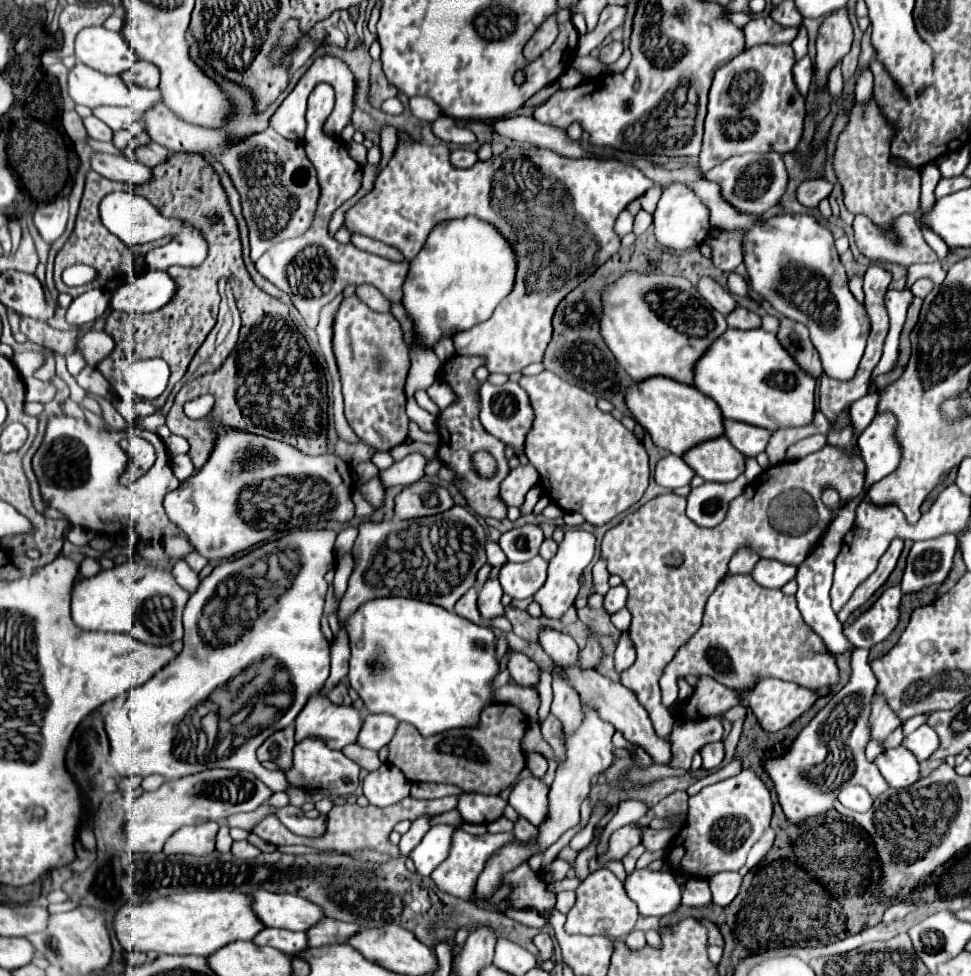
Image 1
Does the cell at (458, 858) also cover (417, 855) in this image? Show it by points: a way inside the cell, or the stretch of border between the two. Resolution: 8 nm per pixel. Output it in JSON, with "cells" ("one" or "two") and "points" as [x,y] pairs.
{"cells":"two","points":[[431,876],[431,873],[437,867],[440,867],[441,863],[449,856],[454,832],[461,827]]}

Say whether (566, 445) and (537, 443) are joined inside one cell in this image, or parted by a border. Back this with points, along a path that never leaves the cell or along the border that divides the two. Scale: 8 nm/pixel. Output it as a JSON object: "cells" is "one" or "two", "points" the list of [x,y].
{"cells":"one","points":[[545,440]]}

